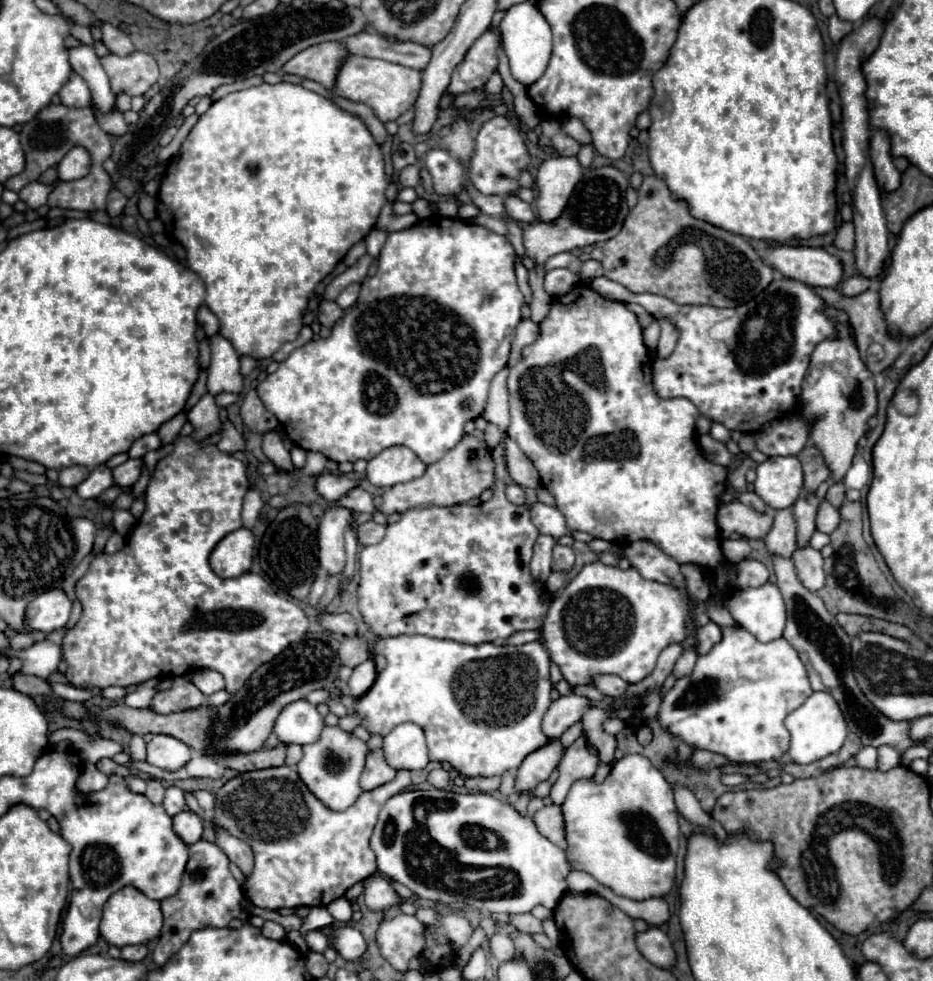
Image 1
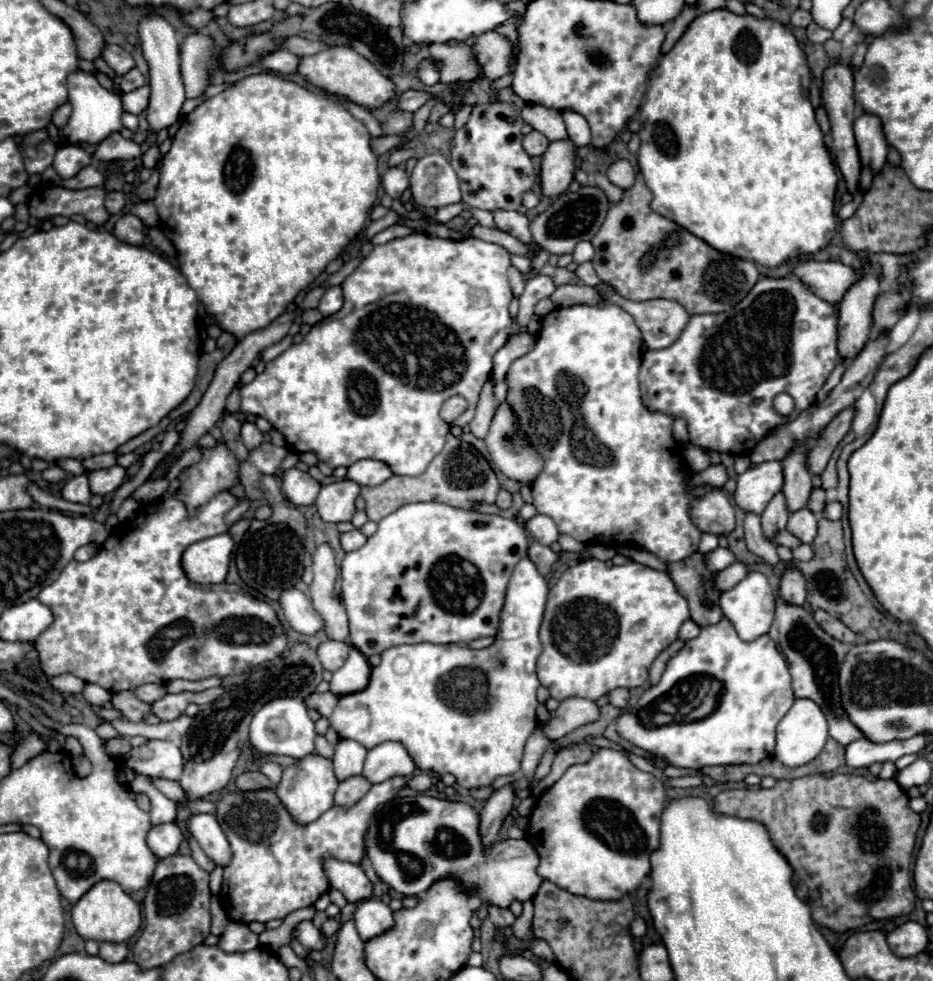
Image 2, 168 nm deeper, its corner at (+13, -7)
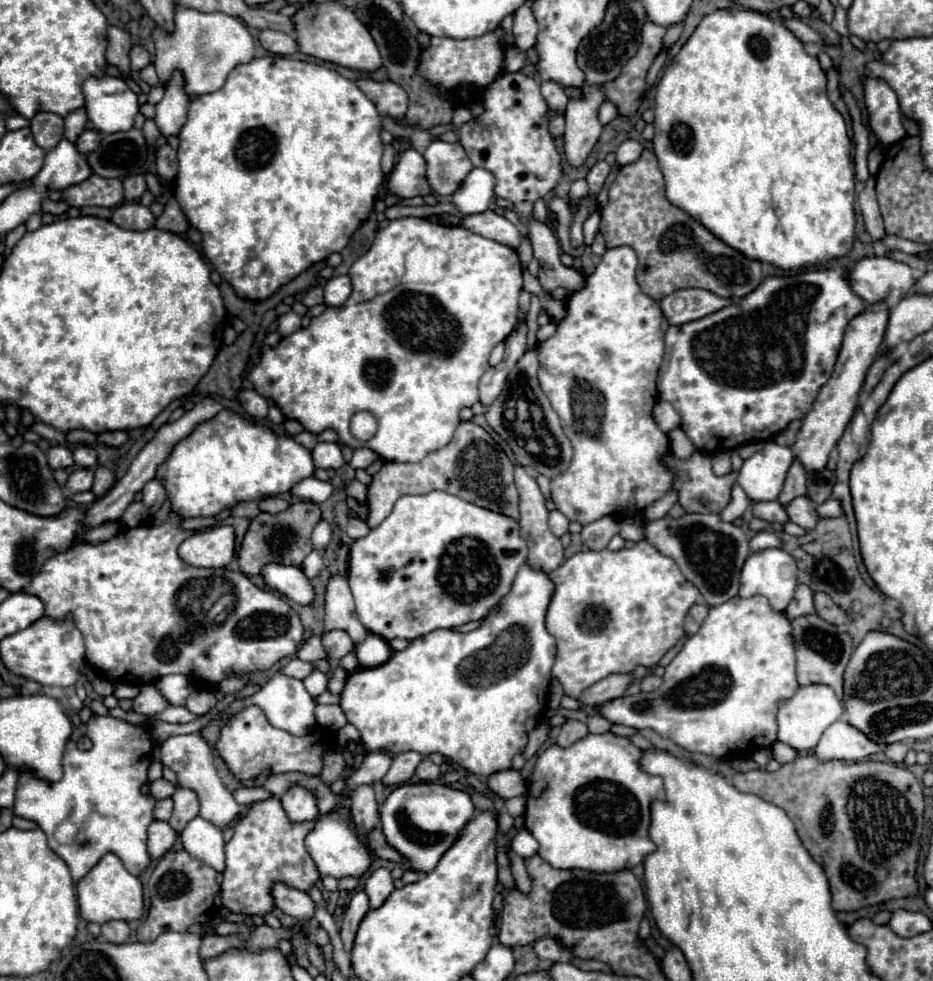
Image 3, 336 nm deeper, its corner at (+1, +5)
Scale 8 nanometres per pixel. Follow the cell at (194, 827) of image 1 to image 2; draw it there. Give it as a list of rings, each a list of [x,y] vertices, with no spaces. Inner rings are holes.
[[[176,822],[152,826],[152,830],[148,832],[148,838],[146,838],[148,848],[158,858],[166,858],[166,856],[176,854],[182,840],[184,840],[184,834],[182,834],[182,830],[180,830],[180,826]]]

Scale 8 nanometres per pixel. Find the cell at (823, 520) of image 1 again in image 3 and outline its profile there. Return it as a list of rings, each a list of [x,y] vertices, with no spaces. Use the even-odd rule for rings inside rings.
[[[798,496],[798,498],[794,498],[790,504],[784,506],[784,510],[786,510],[790,522],[802,526],[804,530],[812,530],[812,528],[816,526],[818,518],[820,518],[820,516],[816,514],[814,504],[810,502],[808,496]]]

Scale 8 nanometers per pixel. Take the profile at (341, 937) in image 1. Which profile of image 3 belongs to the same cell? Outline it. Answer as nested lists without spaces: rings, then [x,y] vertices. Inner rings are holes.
[[[274,882],[270,894],[274,898],[274,904],[288,916],[296,918],[300,924],[306,924],[314,918],[314,902],[306,892],[290,888],[284,882]]]

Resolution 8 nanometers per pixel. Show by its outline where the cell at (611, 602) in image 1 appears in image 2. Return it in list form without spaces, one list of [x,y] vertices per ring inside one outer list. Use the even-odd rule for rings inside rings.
[[[584,560],[584,562],[578,562],[576,566],[570,566],[564,570],[564,574],[560,576],[560,580],[550,588],[550,594],[548,594],[548,602],[546,602],[546,612],[544,612],[544,620],[542,620],[542,626],[540,626],[540,642],[542,642],[542,654],[538,656],[538,662],[536,662],[536,672],[538,672],[538,678],[540,678],[540,684],[548,688],[550,696],[556,698],[556,700],[566,700],[566,698],[586,698],[586,700],[598,700],[600,696],[604,696],[606,692],[614,690],[614,688],[638,688],[646,682],[648,678],[648,670],[652,666],[652,662],[656,660],[656,656],[668,648],[676,638],[678,638],[678,628],[682,626],[684,620],[688,620],[690,614],[688,614],[688,604],[686,600],[678,594],[674,582],[670,580],[670,576],[666,572],[658,572],[658,570],[650,570],[646,566],[640,566],[638,562],[628,562],[624,566],[606,566],[604,562],[600,560]]]

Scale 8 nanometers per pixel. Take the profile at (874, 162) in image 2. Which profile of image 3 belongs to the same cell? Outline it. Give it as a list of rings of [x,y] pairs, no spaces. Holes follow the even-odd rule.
[[[866,78],[864,102],[870,114],[870,126],[884,146],[890,146],[906,136],[898,96],[882,78]]]

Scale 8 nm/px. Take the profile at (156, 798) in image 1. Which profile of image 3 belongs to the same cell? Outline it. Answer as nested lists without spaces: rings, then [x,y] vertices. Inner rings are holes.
[[[160,778],[160,780],[156,780],[156,782],[150,782],[150,794],[152,794],[156,800],[160,800],[160,798],[170,798],[174,792],[176,792],[176,786],[174,786],[172,782],[164,780],[164,778]]]

